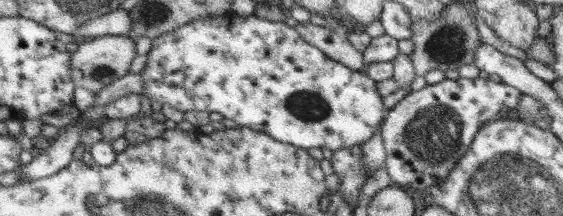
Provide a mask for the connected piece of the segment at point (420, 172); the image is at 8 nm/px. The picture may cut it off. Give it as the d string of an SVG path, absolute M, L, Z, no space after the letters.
M479 75L472 81L462 77L456 81L446 78L436 85L426 85L420 91L409 91L393 109L384 113L380 125L386 153L385 168L392 183L407 189L415 197L424 194L426 188L436 187L454 169L479 129L487 122L508 119L508 115L517 109L522 95L519 89L503 82L489 81L484 75Z

